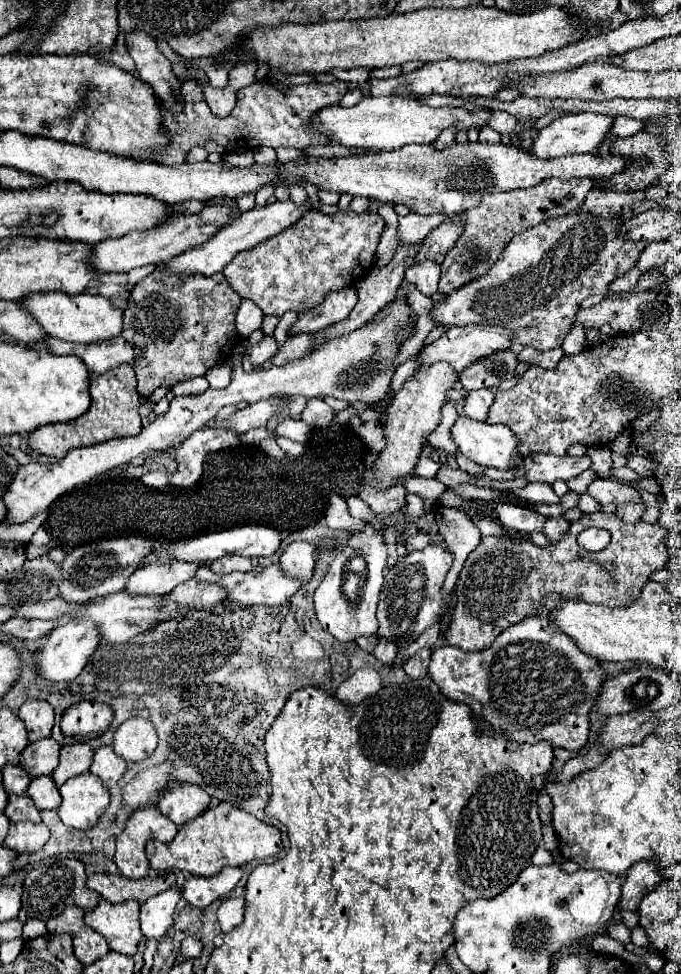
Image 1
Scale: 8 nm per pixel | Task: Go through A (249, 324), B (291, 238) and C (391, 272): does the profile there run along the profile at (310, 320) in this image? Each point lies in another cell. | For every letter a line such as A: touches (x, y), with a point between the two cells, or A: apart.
A: apart
B: touches (324, 295)
C: touches (352, 307)

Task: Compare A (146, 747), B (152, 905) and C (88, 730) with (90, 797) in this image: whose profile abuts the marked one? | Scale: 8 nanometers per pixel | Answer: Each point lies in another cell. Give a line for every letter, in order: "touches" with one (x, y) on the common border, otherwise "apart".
A: apart
B: apart
C: apart

